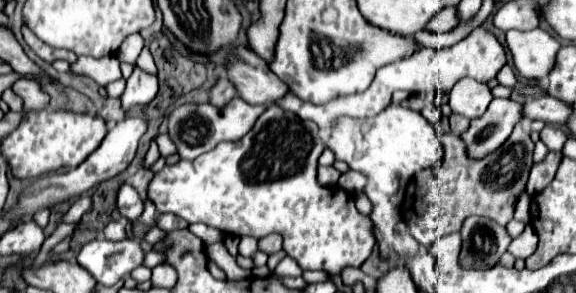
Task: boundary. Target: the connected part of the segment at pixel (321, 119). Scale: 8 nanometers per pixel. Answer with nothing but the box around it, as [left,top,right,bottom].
[278,27,506,131]

